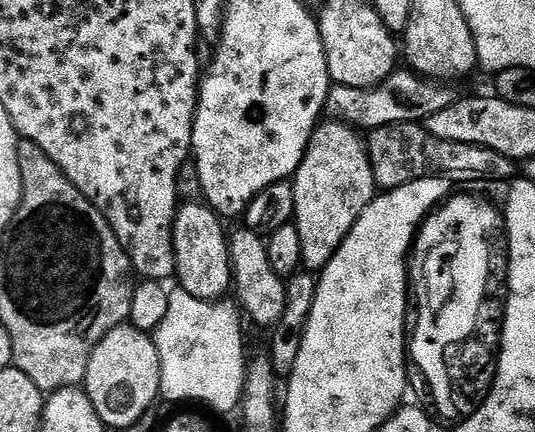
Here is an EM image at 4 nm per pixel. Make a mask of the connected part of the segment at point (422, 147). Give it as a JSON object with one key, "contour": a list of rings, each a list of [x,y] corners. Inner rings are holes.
{"contour":[[[413,122],[372,130],[366,135],[365,145],[367,159],[371,162],[371,171],[375,177],[375,185],[383,192],[396,190],[399,186],[415,182],[424,176],[474,176],[479,180],[507,180],[516,173],[514,172],[516,163],[510,158],[473,144],[457,144],[434,138],[422,125]]]}

